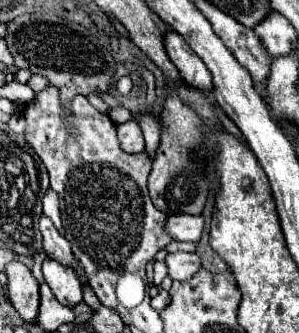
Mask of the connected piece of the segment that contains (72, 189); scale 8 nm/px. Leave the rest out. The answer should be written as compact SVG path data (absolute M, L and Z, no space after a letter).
M50 85L26 105L24 135L48 169L50 187L64 197L64 235L84 265L92 291L106 307L122 315L126 309L118 303L114 293L118 275L122 271L134 271L146 279L148 261L172 241L164 231L168 215L158 211L148 195L146 179L152 165L150 155L146 171L146 151L126 153L120 149L116 123L96 111L86 97L74 97L70 111L72 115L84 115L84 125L76 125L76 121L66 125L60 93Z

